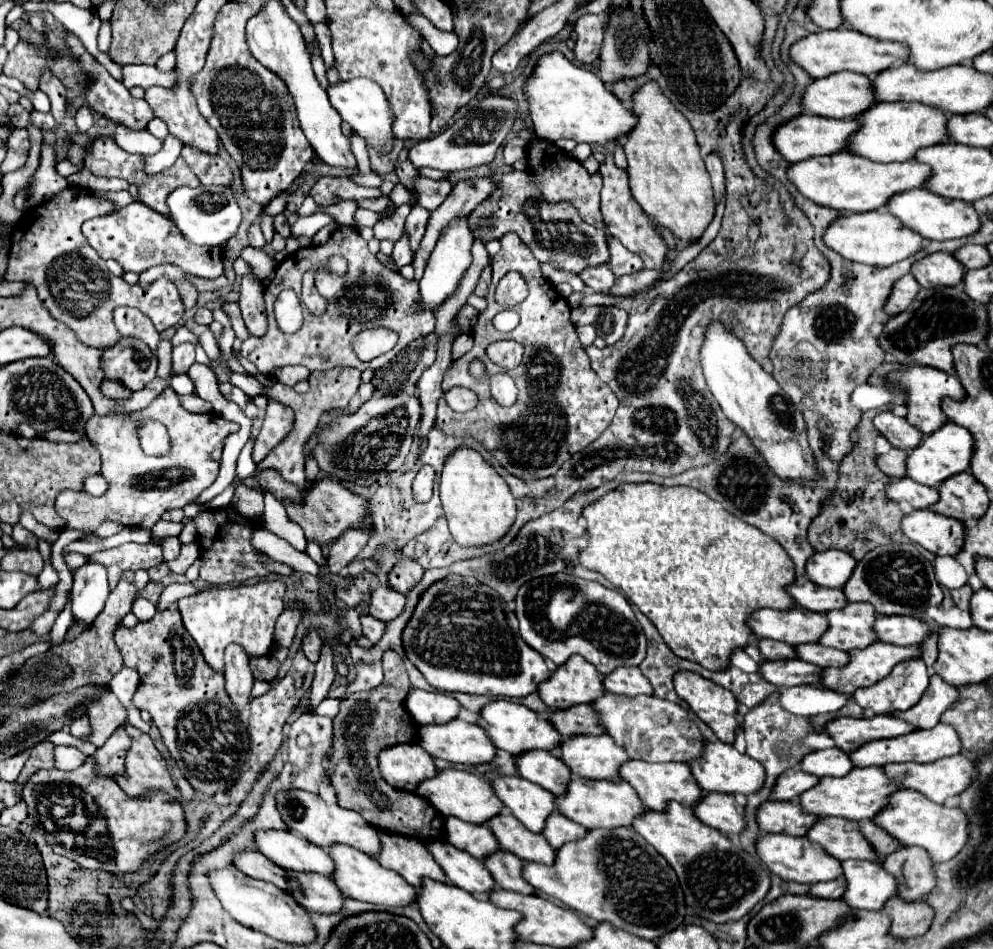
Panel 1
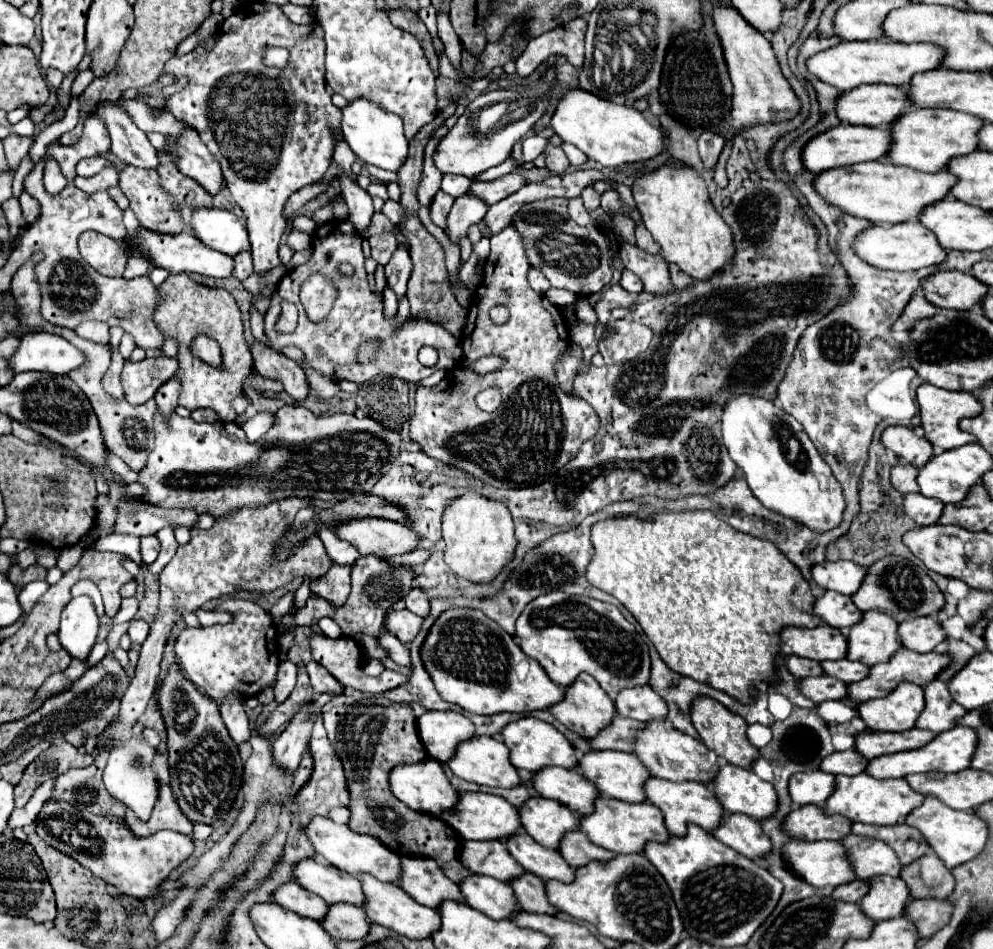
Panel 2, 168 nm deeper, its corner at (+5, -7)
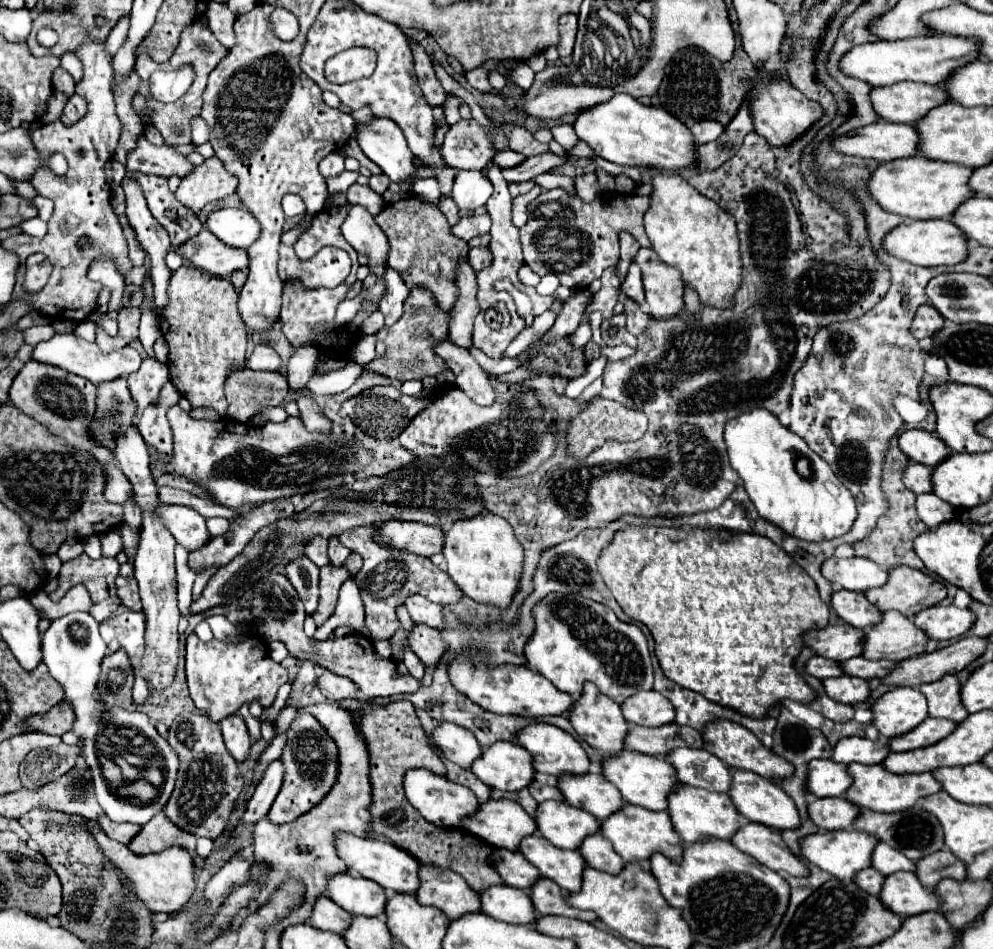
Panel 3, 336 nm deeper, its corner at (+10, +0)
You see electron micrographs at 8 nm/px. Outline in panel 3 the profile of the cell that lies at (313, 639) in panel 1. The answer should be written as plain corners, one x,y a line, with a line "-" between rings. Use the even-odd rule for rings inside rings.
322,669
318,677
318,687
324,693
328,701
344,701
344,699
358,699
358,687
340,675
334,675
332,671

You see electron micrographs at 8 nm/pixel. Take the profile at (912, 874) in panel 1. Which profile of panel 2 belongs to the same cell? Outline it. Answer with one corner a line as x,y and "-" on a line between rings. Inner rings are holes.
927,852
919,860
903,866
901,880
907,884
911,898
945,900
955,886
951,870
947,870
933,852

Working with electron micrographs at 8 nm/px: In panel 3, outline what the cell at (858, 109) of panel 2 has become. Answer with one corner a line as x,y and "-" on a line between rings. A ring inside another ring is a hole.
896,83
888,87
876,87
870,93
878,115
892,123
918,123
930,109
950,101
948,93
940,85
924,83

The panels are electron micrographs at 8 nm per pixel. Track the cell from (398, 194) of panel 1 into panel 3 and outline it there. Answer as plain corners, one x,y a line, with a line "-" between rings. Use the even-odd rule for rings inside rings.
354,183
352,187
348,189
348,201
352,205
362,205
364,209
368,209
372,215
378,215
382,209
384,209
384,199
382,195
378,195
370,189
370,187
364,187
364,185
358,185

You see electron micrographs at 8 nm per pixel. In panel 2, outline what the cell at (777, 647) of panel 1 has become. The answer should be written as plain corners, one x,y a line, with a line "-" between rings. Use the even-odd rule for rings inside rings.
795,654
785,656
785,664
787,664
787,670
795,678
807,678
807,676
821,676
823,674
819,662
807,660
807,658
801,658
801,656
795,656

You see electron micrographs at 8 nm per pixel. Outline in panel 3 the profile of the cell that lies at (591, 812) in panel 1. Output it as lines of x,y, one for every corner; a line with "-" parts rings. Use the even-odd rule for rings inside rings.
628,803
628,805
624,805
624,809
616,811
606,821
602,821
600,831
614,845
614,851
626,863
640,863
644,859
650,859
654,853
662,853
674,863
682,861
684,841
674,831
672,819
670,819
670,815
666,811
648,811
644,807
636,807
636,805

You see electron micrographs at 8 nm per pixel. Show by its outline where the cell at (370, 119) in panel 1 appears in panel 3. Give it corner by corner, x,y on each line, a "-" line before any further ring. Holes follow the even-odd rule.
374,119
370,125
360,123
358,145
364,155
376,163
394,183
410,183
418,175
414,153
394,121

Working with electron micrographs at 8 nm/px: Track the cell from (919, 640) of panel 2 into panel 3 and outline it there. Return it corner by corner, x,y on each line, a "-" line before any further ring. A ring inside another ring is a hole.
934,605
920,611
912,621
932,641
942,641
964,635
974,625
974,613
956,605

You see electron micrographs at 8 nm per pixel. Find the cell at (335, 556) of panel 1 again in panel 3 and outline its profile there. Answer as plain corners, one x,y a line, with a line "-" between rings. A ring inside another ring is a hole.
326,565
326,567
320,569
320,601
318,601
318,609
312,613
316,627
320,627
334,613
340,585
348,577
350,577
350,573
348,573
346,567

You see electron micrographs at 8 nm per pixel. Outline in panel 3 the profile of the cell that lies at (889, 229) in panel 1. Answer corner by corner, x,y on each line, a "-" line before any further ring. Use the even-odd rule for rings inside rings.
928,219
928,221
910,221
894,231
890,231
884,239
884,247
890,255
910,261
914,265
932,267
932,265
958,265
966,259
966,253
970,253
968,237
952,223
944,219

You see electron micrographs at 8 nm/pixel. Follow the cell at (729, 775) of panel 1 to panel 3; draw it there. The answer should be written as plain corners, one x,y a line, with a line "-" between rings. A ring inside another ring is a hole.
732,771
732,789
730,789
730,799
736,805
736,809
740,811
742,817
746,817
752,823
762,823
766,827
784,831
784,829
796,829
800,827
800,815
798,809
794,805
794,801
782,791
780,785
748,773
748,771

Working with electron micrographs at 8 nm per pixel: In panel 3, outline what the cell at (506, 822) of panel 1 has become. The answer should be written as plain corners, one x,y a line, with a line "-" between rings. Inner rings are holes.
530,835
522,841
520,853
538,867
542,877
550,877
564,891
576,893
582,887
582,871
586,867
584,857
578,851
566,851
550,845
542,835

